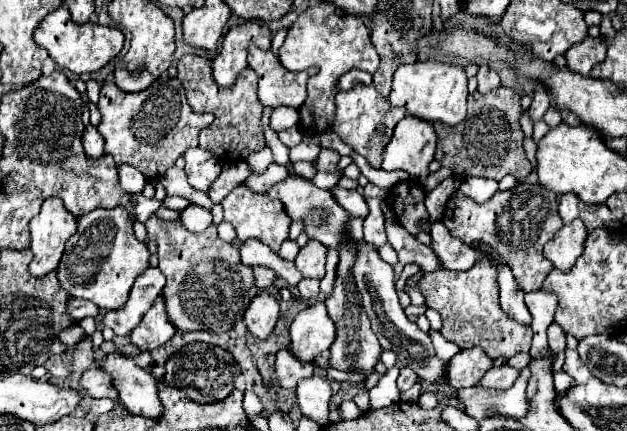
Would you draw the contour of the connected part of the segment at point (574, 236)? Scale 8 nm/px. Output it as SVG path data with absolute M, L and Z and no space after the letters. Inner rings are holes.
M574 220L572 224L564 226L556 232L556 236L544 246L544 256L558 268L558 270L570 270L574 266L574 260L582 254L584 242L586 242L588 230L582 220Z

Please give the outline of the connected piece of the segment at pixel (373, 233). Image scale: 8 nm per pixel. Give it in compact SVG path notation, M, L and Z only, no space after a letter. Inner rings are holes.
M370 198L368 206L370 206L370 214L364 220L364 238L366 242L378 246L386 244L386 230L384 230L384 214L380 210L380 202L382 198Z

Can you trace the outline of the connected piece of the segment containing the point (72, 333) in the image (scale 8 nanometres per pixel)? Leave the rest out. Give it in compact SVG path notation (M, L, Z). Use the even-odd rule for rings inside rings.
M74 326L74 328L66 330L66 332L60 336L60 340L64 340L68 346L76 346L84 336L86 336L86 332L84 332L80 326Z

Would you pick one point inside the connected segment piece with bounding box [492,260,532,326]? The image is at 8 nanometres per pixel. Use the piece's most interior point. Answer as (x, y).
(511, 296)

